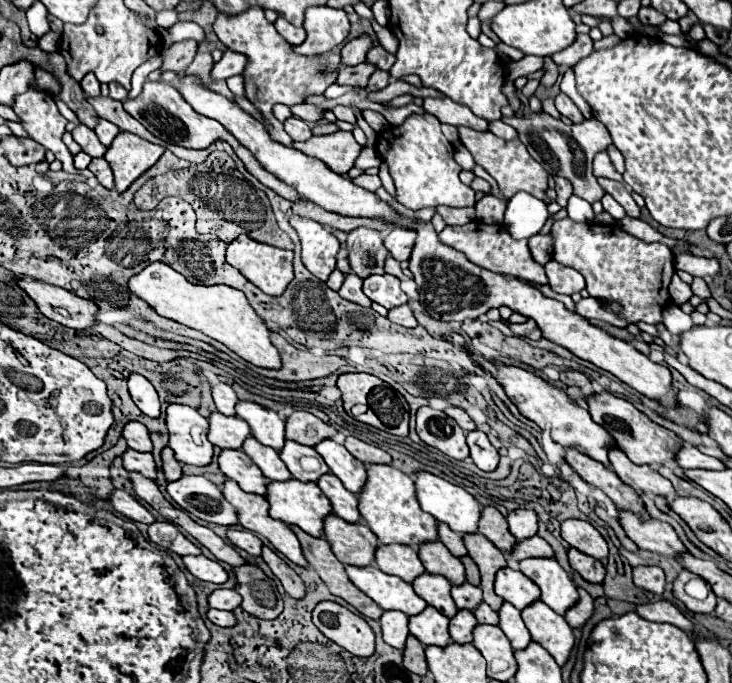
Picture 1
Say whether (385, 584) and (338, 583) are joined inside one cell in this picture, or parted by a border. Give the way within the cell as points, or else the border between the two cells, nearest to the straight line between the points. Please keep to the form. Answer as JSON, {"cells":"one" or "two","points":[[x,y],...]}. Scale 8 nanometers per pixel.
{"cells":"two","points":[[345,565],[345,571],[352,584],[355,584],[365,595],[368,595],[369,599],[374,600],[383,611]]}

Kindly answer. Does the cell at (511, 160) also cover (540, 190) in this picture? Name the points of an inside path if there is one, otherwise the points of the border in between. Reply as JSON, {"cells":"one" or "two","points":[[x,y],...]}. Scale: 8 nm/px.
{"cells":"one","points":[[531,171]]}

